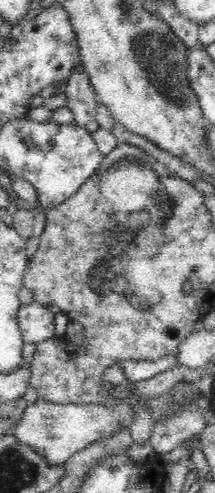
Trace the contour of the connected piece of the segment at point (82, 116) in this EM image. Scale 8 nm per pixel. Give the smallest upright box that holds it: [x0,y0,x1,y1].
[63,65,97,127]

